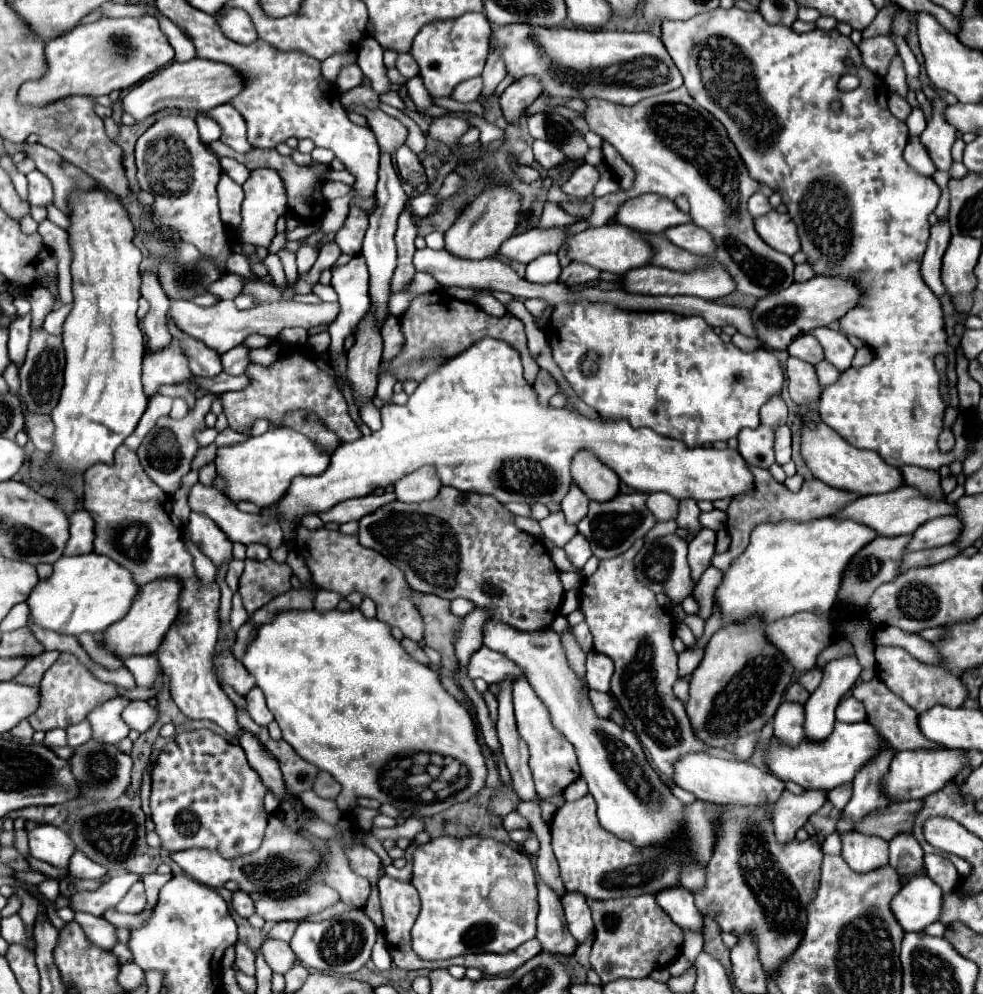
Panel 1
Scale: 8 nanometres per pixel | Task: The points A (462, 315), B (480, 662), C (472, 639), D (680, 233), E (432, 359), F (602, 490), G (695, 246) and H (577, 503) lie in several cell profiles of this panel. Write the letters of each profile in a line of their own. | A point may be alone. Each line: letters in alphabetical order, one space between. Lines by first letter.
A E
B
C
D G
F
H

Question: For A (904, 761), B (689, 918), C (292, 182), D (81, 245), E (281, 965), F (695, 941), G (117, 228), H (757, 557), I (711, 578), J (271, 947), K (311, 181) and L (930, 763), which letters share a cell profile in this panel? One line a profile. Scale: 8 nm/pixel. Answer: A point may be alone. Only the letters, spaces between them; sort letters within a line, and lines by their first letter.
A L
B
C K
D G
E J
F
H
I

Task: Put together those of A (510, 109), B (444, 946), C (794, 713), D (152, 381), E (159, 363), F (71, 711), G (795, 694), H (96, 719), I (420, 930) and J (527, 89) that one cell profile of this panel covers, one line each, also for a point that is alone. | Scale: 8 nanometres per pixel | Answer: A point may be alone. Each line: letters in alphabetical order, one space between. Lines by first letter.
A J
B I
C
D E
F
G
H

